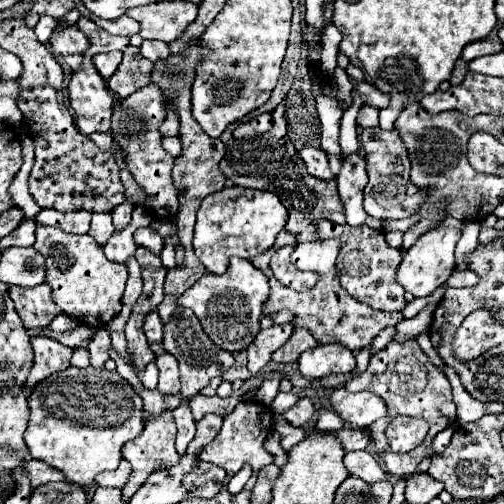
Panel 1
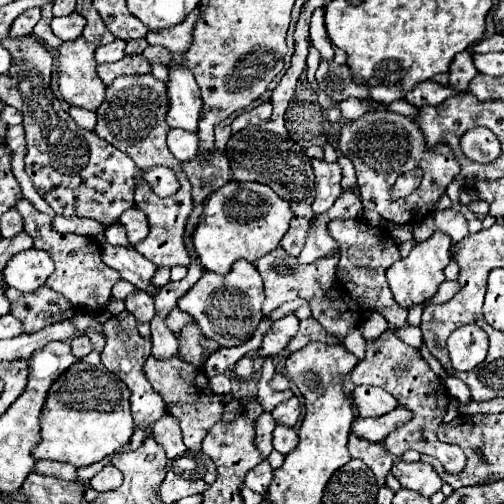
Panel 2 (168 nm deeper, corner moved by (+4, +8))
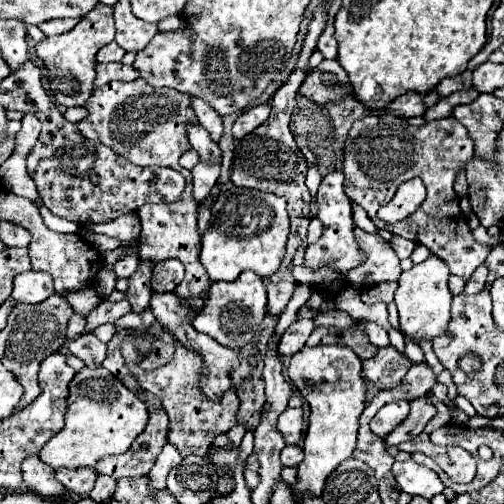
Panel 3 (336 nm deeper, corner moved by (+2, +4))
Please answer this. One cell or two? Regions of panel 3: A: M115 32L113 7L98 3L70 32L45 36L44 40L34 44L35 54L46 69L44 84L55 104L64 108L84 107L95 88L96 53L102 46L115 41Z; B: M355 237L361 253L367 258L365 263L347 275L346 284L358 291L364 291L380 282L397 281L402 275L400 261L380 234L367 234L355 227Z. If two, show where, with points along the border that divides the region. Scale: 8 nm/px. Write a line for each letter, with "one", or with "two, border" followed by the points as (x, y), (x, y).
A: one
B: one

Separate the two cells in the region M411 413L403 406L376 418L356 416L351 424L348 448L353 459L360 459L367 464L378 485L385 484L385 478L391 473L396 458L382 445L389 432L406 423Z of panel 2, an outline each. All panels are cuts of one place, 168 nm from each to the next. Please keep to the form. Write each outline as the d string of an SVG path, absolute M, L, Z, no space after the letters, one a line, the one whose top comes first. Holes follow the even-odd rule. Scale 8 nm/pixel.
M403 406L392 409L391 412L376 418L361 418L356 416L351 424L351 435L371 442L384 441L389 432L406 423L411 413Z
M350 434L348 448L353 459L360 459L371 468L378 485L385 484L385 478L391 473L396 458L382 443L371 442Z

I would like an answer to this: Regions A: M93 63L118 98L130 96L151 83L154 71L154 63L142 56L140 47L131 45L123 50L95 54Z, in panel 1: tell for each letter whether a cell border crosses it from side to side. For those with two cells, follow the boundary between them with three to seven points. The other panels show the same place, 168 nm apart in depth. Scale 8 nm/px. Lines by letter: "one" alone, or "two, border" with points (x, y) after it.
A: two, border (122, 50), (121, 61), (107, 81)

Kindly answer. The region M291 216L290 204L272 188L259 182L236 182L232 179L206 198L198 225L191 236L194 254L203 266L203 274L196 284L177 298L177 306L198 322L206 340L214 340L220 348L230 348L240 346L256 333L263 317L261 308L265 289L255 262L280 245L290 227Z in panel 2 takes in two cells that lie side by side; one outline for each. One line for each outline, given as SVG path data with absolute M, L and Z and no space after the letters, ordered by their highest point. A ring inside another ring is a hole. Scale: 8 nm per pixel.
M230 182L212 192L203 203L191 242L203 269L218 274L229 272L236 260L255 263L280 245L290 227L292 209L272 188L259 182Z
M240 259L226 274L203 269L196 284L177 298L177 306L198 322L206 340L214 340L220 348L230 348L240 346L256 333L264 299L264 284L255 263Z

